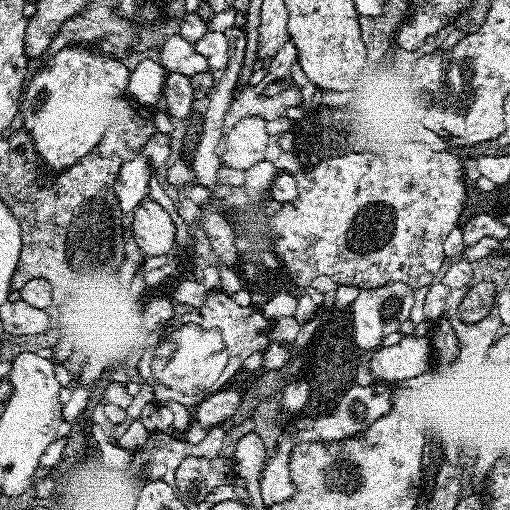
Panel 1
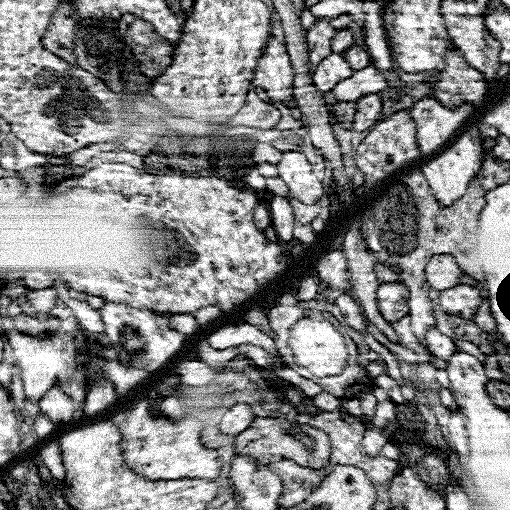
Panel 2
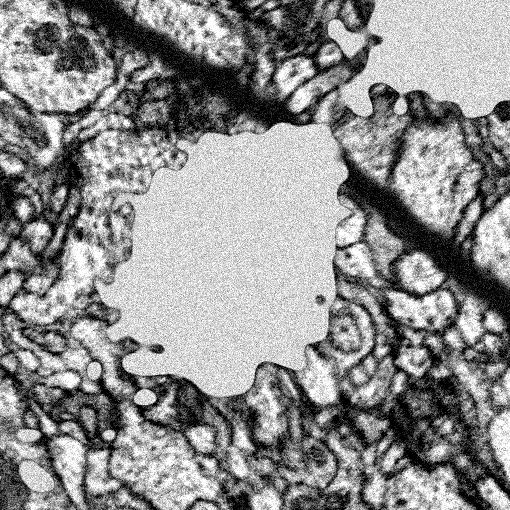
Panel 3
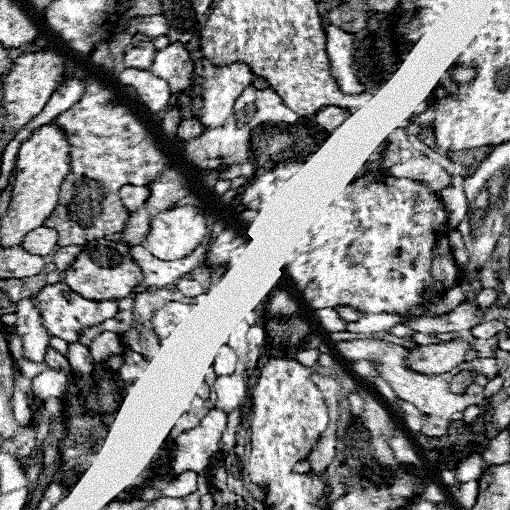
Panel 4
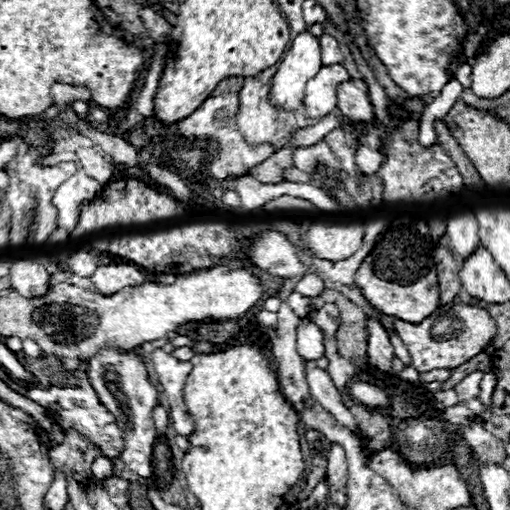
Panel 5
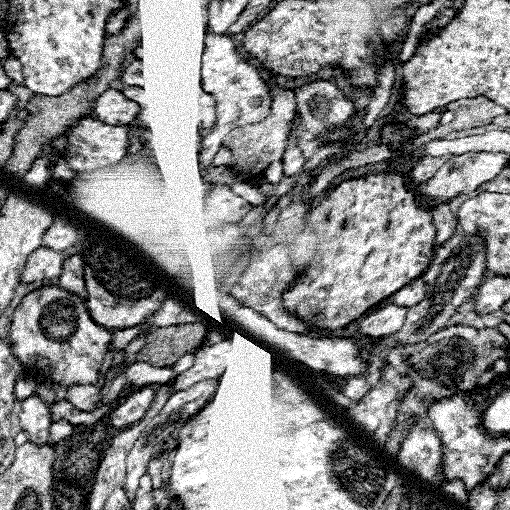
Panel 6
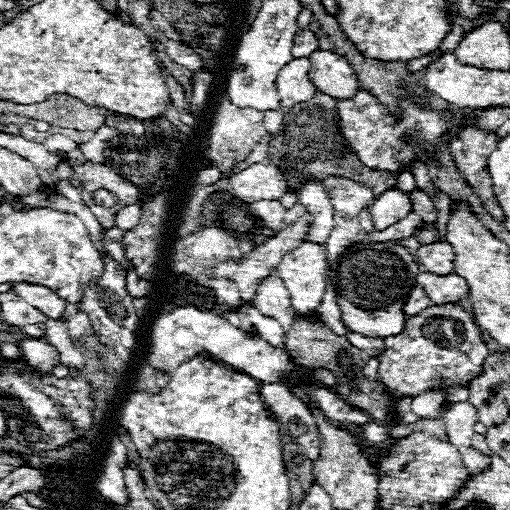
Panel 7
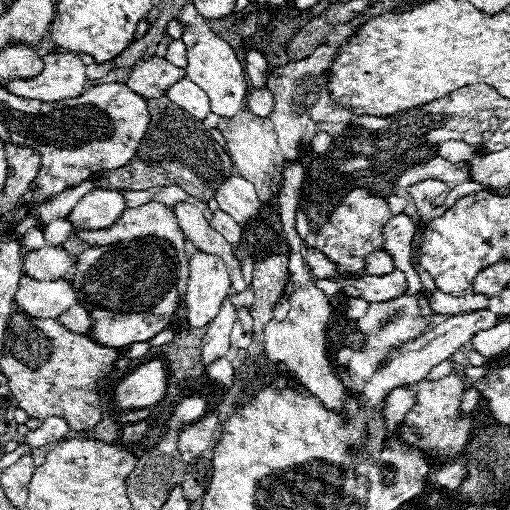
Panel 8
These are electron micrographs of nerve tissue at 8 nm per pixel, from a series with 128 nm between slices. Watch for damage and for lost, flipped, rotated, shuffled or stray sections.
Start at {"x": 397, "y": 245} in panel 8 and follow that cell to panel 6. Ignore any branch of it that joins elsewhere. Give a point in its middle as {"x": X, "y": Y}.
{"x": 444, "y": 222}

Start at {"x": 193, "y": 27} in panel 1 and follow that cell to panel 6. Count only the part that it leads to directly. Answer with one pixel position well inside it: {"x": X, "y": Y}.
{"x": 134, "y": 76}

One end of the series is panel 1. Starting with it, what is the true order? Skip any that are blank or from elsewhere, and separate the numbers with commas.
1, 2, 3, 4, 5, 6, 7, 8

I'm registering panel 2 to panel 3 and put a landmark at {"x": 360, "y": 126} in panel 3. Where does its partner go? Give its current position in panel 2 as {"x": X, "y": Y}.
{"x": 400, "y": 124}

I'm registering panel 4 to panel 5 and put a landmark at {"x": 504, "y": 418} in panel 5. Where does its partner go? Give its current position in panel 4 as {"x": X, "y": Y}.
{"x": 5, "y": 414}

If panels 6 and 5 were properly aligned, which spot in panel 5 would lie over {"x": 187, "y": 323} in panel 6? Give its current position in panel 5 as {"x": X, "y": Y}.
{"x": 325, "y": 304}

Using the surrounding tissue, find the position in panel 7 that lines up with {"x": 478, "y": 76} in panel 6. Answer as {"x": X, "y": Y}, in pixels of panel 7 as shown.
{"x": 78, "y": 68}

